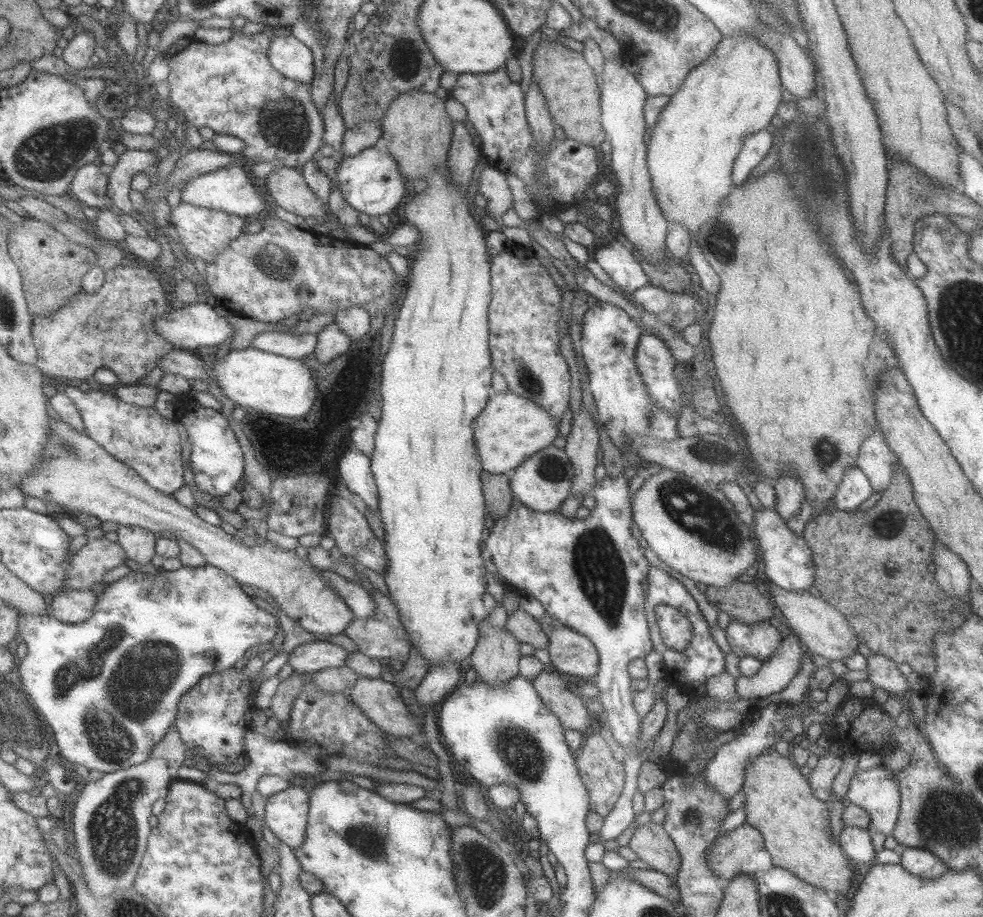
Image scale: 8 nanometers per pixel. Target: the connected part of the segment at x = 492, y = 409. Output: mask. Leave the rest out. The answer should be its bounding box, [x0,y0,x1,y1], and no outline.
[472,390,559,474]

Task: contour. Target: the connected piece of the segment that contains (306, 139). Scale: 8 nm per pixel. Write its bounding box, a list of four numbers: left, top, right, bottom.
[165,30,325,168]

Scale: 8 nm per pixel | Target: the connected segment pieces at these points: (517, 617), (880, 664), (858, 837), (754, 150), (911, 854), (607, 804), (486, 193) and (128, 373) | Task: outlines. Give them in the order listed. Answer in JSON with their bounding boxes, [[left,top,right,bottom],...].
[[506,608,550,649],[864,652,909,700],[838,826,875,871],[732,128,772,185],[900,847,948,878],[577,733,623,817],[478,164,513,224],[34,266,177,385]]

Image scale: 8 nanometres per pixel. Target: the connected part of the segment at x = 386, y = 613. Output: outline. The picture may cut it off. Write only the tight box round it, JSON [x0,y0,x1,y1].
[344,586,413,664]

